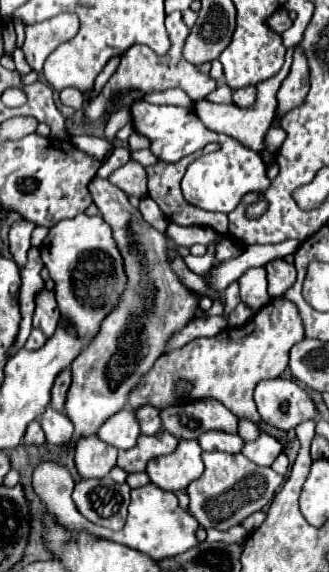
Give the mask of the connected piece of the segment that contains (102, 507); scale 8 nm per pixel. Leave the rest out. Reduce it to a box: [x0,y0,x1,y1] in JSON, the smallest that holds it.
[73,476,129,530]

